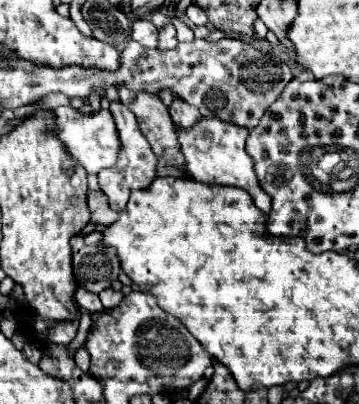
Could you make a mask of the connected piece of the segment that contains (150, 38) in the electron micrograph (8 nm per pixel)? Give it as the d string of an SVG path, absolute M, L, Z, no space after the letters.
M138 19L132 25L132 39L138 41L142 47L156 49L156 45L158 45L158 29L150 21Z

